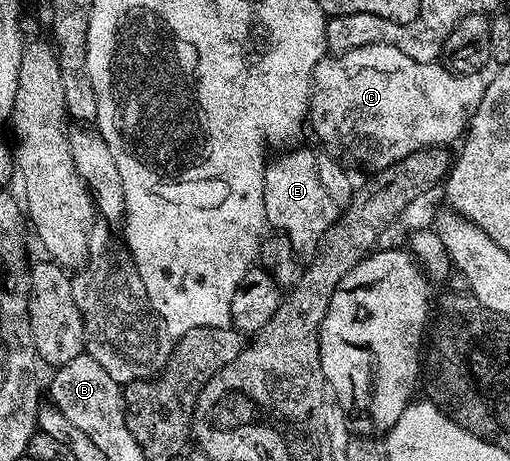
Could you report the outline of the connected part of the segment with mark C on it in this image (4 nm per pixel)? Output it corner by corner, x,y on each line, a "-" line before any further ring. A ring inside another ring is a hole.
387,44
327,54
314,71
308,124
314,127
319,142
326,147
323,148
325,155
346,166
359,164
370,168
366,170
387,168
421,148
453,145
453,140
457,141
465,133
486,89
487,77
478,72
481,71
451,70
438,62
425,64

